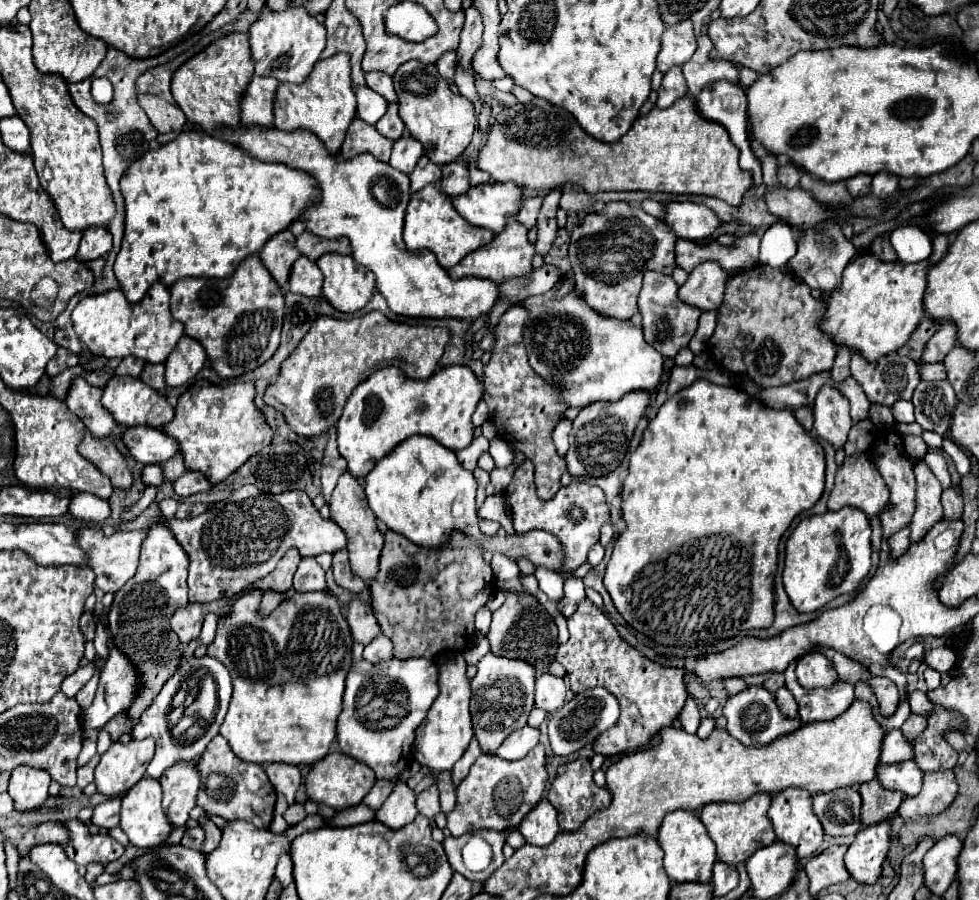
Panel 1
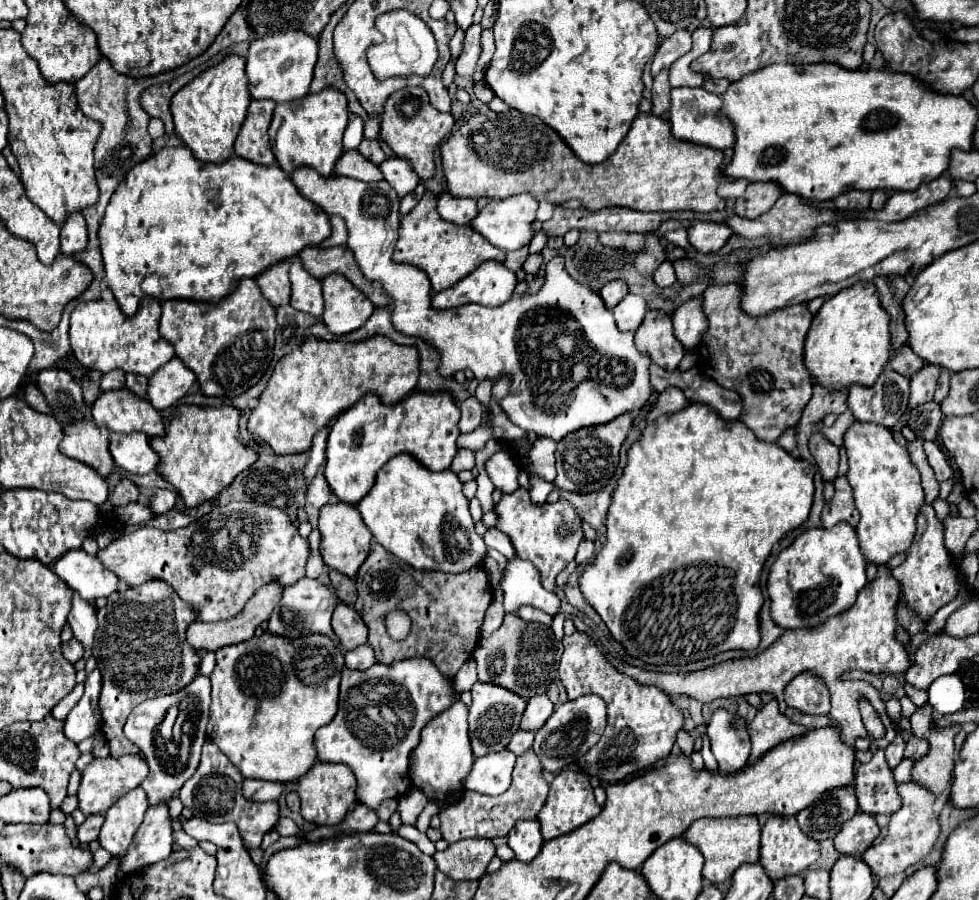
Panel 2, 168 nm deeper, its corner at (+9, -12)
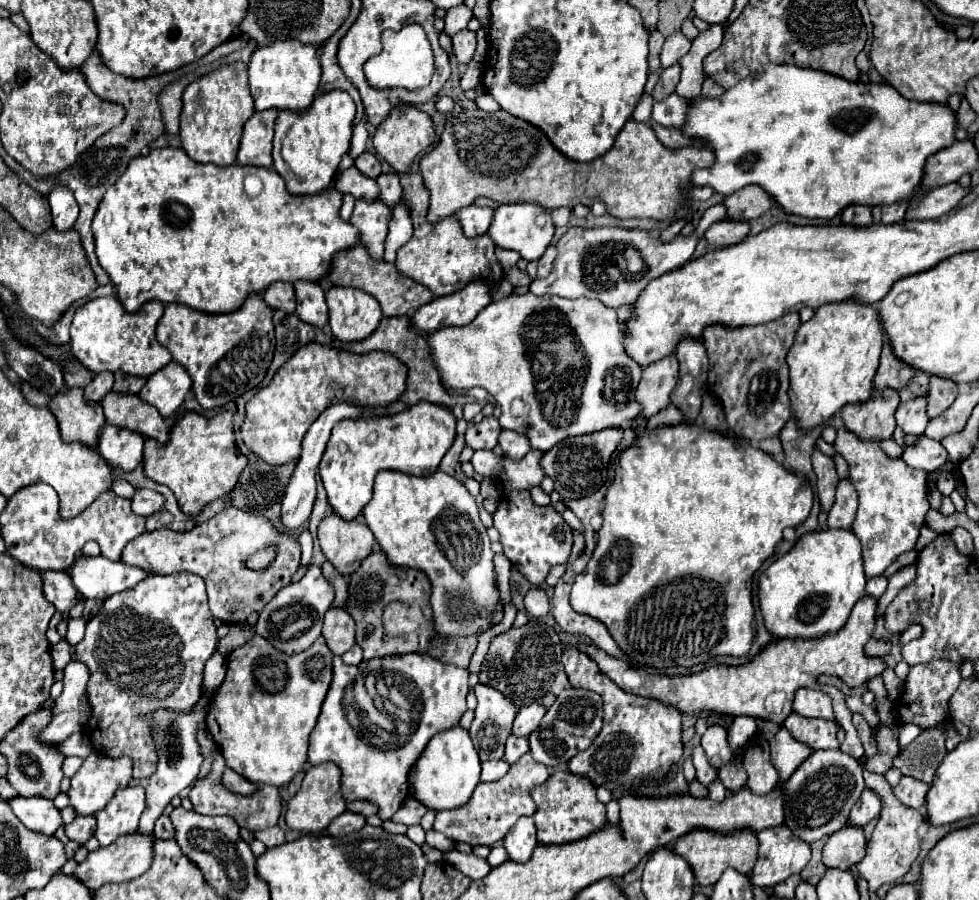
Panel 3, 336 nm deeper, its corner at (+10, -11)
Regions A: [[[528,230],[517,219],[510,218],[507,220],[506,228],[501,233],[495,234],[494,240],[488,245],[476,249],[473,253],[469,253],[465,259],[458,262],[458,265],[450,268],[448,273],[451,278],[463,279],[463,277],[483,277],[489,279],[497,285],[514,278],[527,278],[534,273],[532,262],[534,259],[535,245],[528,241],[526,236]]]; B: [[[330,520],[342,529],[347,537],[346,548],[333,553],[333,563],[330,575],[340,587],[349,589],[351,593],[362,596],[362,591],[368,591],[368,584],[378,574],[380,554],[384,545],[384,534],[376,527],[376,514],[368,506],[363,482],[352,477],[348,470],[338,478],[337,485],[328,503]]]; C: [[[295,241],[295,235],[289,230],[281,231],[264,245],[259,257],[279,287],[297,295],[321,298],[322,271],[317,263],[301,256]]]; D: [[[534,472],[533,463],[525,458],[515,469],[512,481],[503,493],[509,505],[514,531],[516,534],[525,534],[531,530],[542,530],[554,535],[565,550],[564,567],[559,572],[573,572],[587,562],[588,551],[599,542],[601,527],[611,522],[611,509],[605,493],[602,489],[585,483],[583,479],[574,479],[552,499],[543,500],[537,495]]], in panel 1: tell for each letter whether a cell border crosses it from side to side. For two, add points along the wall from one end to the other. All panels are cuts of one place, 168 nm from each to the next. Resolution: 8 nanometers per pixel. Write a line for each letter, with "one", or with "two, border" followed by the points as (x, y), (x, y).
A: one
B: two, border (346, 548), (351, 570), (367, 584)
C: two, border (300, 255), (292, 264), (289, 278), (286, 281), (286, 288)
D: one

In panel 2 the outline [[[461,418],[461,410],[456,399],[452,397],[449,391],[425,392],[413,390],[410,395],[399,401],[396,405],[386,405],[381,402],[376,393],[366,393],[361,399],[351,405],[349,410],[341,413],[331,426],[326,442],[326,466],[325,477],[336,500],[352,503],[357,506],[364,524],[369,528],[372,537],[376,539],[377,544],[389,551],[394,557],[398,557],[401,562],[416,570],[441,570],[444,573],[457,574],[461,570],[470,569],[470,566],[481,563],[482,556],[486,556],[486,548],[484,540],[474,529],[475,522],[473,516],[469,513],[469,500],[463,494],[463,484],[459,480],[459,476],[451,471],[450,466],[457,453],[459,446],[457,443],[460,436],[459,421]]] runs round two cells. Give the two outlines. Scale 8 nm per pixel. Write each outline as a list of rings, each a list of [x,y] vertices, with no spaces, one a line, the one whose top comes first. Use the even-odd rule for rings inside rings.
[[[413,390],[410,395],[396,405],[381,402],[376,393],[366,393],[351,405],[349,410],[341,413],[331,426],[326,442],[325,477],[336,500],[356,505],[370,492],[376,481],[376,475],[396,455],[407,453],[415,457],[418,463],[433,472],[450,469],[452,461],[459,452],[457,443],[460,436],[459,421],[461,410],[456,399],[449,391],[425,392]]]
[[[403,453],[392,457],[384,465],[376,475],[373,488],[356,506],[376,543],[381,544],[401,562],[416,570],[441,570],[444,573],[457,574],[461,570],[470,569],[472,565],[480,564],[488,548],[483,538],[475,532],[475,522],[469,513],[469,500],[463,494],[462,488],[458,474],[451,469],[433,472],[418,463],[415,457]]]

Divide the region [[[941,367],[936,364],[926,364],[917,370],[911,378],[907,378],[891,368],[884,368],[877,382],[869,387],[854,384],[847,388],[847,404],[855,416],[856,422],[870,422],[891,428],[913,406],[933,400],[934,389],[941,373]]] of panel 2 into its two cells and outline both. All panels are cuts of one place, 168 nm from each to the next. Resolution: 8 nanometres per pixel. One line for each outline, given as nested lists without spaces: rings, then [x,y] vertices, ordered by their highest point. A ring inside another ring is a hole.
[[[926,364],[911,376],[908,410],[911,410],[913,406],[920,405],[920,403],[933,400],[934,389],[937,386],[941,369],[939,365]]]
[[[884,368],[882,375],[877,382],[869,387],[854,384],[847,388],[847,404],[855,416],[856,422],[870,422],[891,428],[894,423],[908,412],[910,397],[910,378],[892,371],[891,368]]]

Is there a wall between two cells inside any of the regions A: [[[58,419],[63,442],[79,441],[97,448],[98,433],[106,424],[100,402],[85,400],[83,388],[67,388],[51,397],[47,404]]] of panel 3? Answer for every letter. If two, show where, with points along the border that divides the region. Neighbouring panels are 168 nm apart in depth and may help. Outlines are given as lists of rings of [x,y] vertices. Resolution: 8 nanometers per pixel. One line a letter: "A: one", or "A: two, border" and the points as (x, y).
A: one

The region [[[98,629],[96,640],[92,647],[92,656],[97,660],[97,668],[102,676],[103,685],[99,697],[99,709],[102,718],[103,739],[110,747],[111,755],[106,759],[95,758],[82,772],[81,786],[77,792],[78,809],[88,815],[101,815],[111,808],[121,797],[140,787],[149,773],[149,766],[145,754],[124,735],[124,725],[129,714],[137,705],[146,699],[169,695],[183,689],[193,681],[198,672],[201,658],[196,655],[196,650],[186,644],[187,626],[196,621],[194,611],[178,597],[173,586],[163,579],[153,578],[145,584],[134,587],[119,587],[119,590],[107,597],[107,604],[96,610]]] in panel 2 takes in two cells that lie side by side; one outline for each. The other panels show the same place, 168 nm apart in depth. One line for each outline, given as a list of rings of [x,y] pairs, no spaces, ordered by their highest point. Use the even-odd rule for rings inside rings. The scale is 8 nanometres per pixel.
[[[153,578],[145,584],[134,587],[119,587],[119,590],[107,597],[107,604],[96,610],[98,629],[96,640],[92,647],[92,656],[97,660],[97,668],[102,676],[103,685],[99,697],[99,709],[102,718],[103,739],[110,747],[111,757],[122,755],[142,754],[124,735],[124,725],[129,714],[137,705],[146,699],[169,695],[183,689],[193,681],[198,672],[201,658],[196,655],[196,650],[186,644],[187,626],[196,621],[194,611],[178,597],[173,586],[163,579]]]
[[[145,754],[122,755],[122,757],[95,758],[82,772],[81,786],[77,792],[78,809],[88,815],[101,815],[111,808],[121,797],[140,787],[149,773]]]

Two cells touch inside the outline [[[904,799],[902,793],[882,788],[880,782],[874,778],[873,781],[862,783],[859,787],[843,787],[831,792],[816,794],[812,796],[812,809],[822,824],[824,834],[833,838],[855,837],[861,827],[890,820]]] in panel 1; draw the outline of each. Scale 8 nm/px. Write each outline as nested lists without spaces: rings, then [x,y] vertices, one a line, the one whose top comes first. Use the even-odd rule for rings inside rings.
[[[875,778],[873,781],[862,783],[858,788],[862,801],[860,813],[862,827],[890,820],[905,799],[904,795],[898,791],[882,788]]]
[[[855,786],[843,787],[827,793],[820,793],[812,796],[812,809],[822,824],[824,834],[833,838],[855,837],[861,826],[861,795],[859,788]]]

